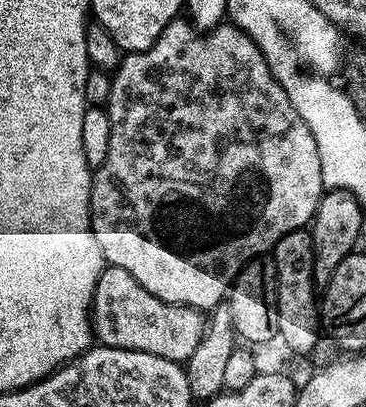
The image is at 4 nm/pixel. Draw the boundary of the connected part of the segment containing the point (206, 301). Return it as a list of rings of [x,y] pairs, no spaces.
[[[186,17],[174,18],[148,50],[127,52],[120,57],[119,67],[111,74],[111,91],[105,109],[111,121],[109,152],[102,164],[93,170],[91,231],[97,240],[97,248],[101,248],[104,263],[125,268],[125,272],[129,272],[145,292],[153,292],[157,300],[192,306],[194,310],[204,312],[214,310],[228,297],[231,283],[250,258],[274,251],[281,236],[304,229],[314,219],[315,210],[325,193],[317,140],[313,132],[309,132],[309,124],[305,124],[297,108],[293,108],[285,88],[281,88],[273,76],[261,48],[238,26],[220,24],[214,30],[200,32]]]

